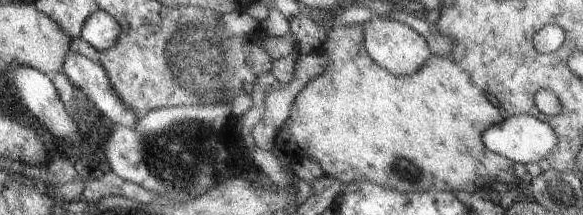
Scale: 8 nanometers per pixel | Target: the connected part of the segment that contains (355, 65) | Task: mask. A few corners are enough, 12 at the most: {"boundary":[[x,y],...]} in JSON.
{"boundary":[[326,31],[278,149],[344,187],[518,187],[452,57],[376,63]]}

